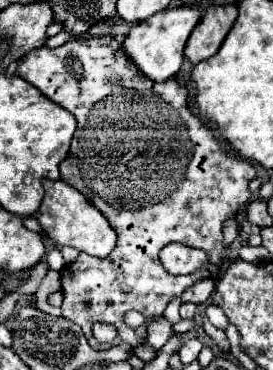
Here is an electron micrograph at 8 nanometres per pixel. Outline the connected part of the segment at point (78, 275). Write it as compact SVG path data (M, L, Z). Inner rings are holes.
M116 36L72 38L58 48L42 46L24 56L16 74L36 86L52 102L74 114L78 128L74 132L70 152L60 164L60 178L82 192L104 214L118 236L116 250L112 250L106 258L96 258L82 252L76 262L66 264L60 270L64 294L62 316L82 328L88 344L94 350L108 350L108 346L118 346L122 342L128 342L132 348L142 346L148 326L132 330L124 324L124 314L128 310L138 310L148 322L158 320L172 298L178 298L198 280L210 278L208 270L172 276L158 260L160 248L170 242L202 248L212 256L212 264L222 268L230 256L230 248L224 246L224 222L236 218L236 214L250 200L248 184L256 178L256 170L250 162L232 158L222 150L202 120L188 110L186 90L176 80L170 78L166 82L152 82L144 78L136 66L128 64L128 58L124 58L122 52L122 42ZM84 302L90 302L90 308L84 310ZM94 322L114 324L118 328L116 344L96 342L90 330Z

